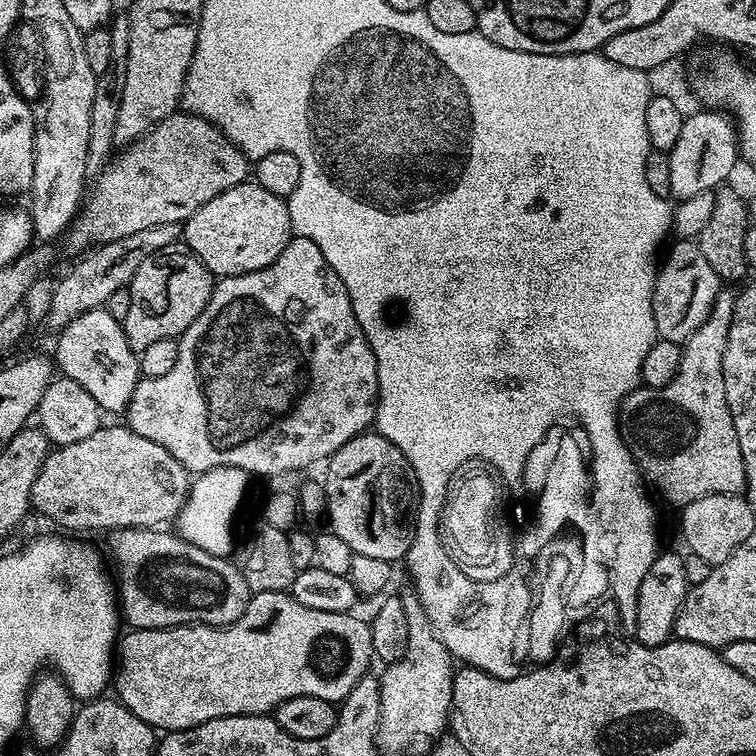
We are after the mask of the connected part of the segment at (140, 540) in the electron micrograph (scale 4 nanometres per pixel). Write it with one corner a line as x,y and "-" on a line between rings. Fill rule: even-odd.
117,528
107,537
116,559
118,577
118,604
129,629
177,628
179,624
208,624
212,628
223,628
232,624
246,610
250,593
246,578
242,578
239,567
231,559
215,556
172,530
150,528

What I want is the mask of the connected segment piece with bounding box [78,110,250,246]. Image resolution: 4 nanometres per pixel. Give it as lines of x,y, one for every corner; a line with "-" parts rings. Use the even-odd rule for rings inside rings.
183,110
162,118
162,122
155,124
146,135
121,152
124,152
121,156
113,155
94,177
82,201
78,228
80,224
80,240
84,244
92,244
88,246
109,244
118,238
138,234
138,230
147,230
149,226
183,225
194,210
206,206
210,198
245,183
250,176
250,160
241,148
234,146
234,142
230,142
230,138
226,138
226,134
222,134
222,130
215,128
206,118

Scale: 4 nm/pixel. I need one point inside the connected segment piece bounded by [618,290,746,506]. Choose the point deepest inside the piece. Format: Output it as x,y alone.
682,435

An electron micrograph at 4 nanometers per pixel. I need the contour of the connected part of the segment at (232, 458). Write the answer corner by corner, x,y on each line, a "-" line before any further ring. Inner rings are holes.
293,235
282,254
278,254
270,266
257,272
225,276
215,281
210,302
206,302
206,310
202,310
202,314
198,314
198,318
194,318
194,322
190,322
188,329
178,337
178,362
174,362
174,367
162,374
162,378
141,378
137,382
126,409
126,426
134,430
134,434
142,434
142,438
158,442
162,450
170,450
170,454
178,458
178,462
182,462
182,466
192,474
208,472
211,468
241,468
253,477
280,476
283,472
308,468
319,460
327,461
343,444
369,431
376,418
379,397
376,359
368,339
362,334
362,326
358,326
358,318
354,318
354,306
350,302
350,294
346,294
342,278
334,274
334,266
322,258
322,250
318,250
310,238

